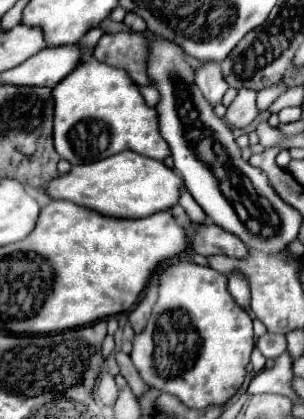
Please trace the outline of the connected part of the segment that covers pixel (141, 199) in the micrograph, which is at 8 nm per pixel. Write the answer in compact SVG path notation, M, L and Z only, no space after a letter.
M120 152L92 164L72 166L68 174L54 178L46 192L50 198L64 198L106 216L144 218L148 214L176 206L182 186L182 178L164 162L140 156L136 152Z

